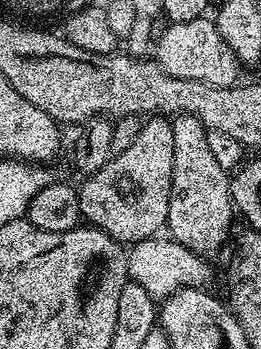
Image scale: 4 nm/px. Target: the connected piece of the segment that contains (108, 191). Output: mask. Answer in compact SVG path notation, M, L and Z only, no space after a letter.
M150 116L127 151L113 153L99 172L84 178L85 186L79 189L82 218L122 243L136 243L158 236L167 225L174 167L172 124L164 116Z

